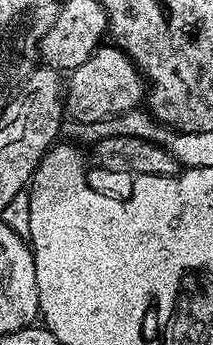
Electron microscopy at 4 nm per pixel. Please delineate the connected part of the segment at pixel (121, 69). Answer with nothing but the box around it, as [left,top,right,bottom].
[66,45,146,123]

